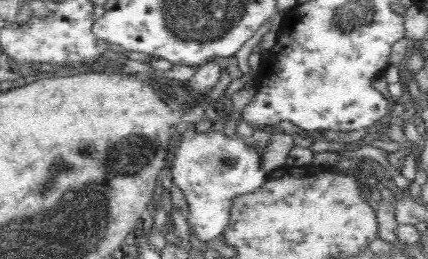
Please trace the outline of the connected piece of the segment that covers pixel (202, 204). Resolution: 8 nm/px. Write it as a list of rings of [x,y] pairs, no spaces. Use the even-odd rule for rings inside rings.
[[[188,125],[177,139],[175,147],[178,148],[170,168],[172,183],[185,195],[189,207],[187,222],[196,237],[201,241],[212,241],[222,237],[229,222],[233,199],[261,188],[267,173],[262,169],[262,159],[256,147],[236,134],[228,137],[224,132],[211,128],[203,133],[198,132],[194,125]]]

